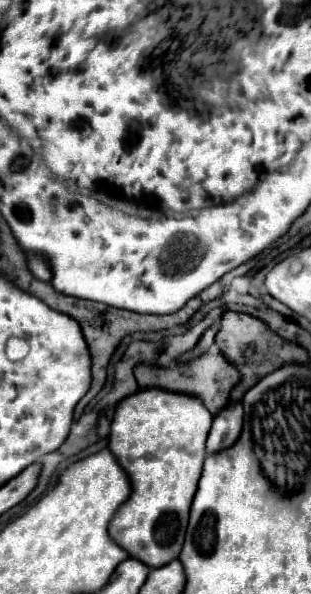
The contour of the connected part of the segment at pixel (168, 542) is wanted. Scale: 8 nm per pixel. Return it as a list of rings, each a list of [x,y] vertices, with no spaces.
[[[159,387],[139,389],[115,407],[109,449],[129,473],[133,493],[113,517],[109,535],[149,567],[167,565],[181,553],[191,501],[207,457],[205,441],[211,419],[201,399]]]

